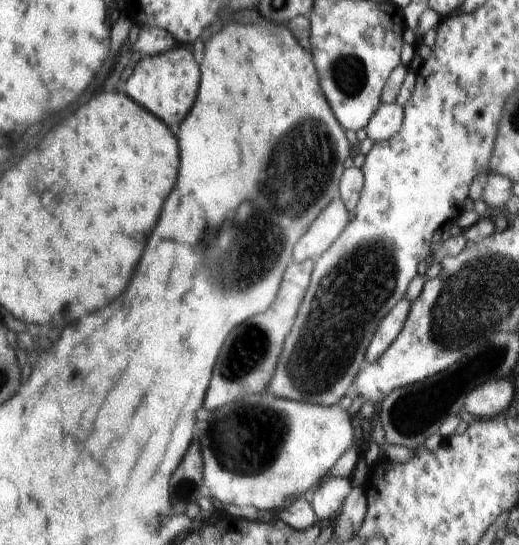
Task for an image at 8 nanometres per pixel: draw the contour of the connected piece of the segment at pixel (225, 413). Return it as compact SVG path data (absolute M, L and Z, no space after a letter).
M253 394L215 410L201 408L193 432L193 442L201 448L203 489L211 499L237 506L255 506L259 510L278 511L292 496L306 496L328 478L331 468L350 448L359 450L351 416L339 404L321 406L309 402L281 399L272 394Z

